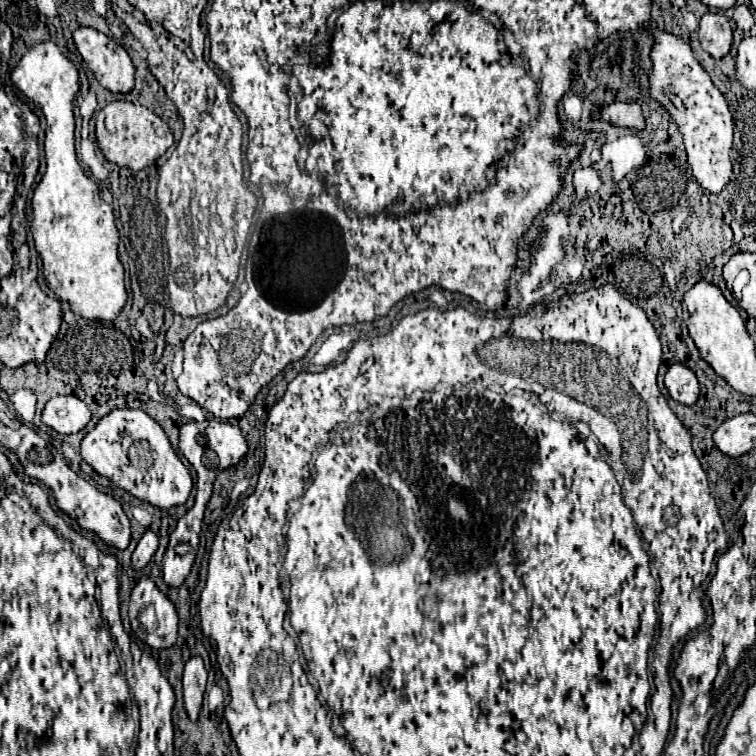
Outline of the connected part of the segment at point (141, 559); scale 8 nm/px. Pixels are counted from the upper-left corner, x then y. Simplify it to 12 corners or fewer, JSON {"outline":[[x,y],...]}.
{"outline":[[151,530],[143,534],[135,552],[133,568],[141,570],[151,562],[159,544]]}

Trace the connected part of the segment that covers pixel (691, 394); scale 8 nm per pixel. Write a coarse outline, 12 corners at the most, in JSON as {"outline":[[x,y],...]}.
{"outline":[[683,364],[667,370],[665,388],[675,402],[693,406],[699,382]]}

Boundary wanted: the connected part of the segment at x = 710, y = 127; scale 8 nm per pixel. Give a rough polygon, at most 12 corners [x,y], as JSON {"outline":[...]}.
{"outline":[[653,30],[651,96],[711,194],[731,180],[733,118],[691,46]]}

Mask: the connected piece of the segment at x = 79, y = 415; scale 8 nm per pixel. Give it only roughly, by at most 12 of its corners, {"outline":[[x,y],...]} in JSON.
{"outline":[[55,396],[43,422],[59,434],[75,434],[91,422],[77,396]]}

